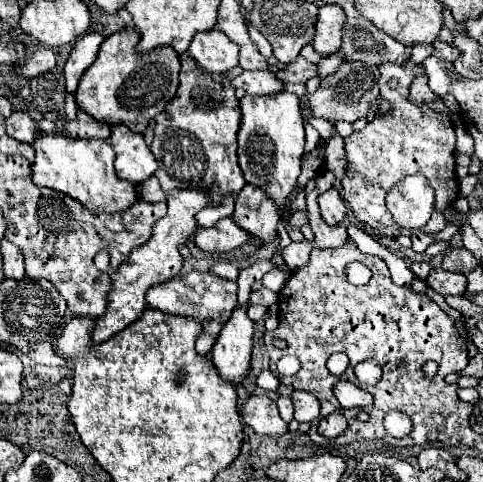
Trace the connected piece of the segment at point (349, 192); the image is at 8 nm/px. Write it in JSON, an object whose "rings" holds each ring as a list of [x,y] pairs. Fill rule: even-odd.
{"rings":[[[407,60],[407,66],[395,66],[395,64],[383,64],[379,66],[381,78],[381,98],[389,100],[393,104],[393,110],[387,116],[379,116],[359,132],[353,132],[349,138],[345,138],[345,152],[347,152],[347,176],[341,180],[343,186],[343,198],[351,206],[355,218],[375,230],[381,236],[397,238],[399,234],[407,234],[407,230],[399,228],[397,222],[391,218],[385,196],[387,190],[405,178],[407,174],[423,174],[429,178],[429,184],[435,190],[437,202],[435,209],[428,221],[428,234],[434,235],[443,230],[445,218],[443,210],[449,206],[447,196],[459,196],[459,184],[455,176],[455,130],[453,124],[447,122],[447,118],[439,118],[439,114],[431,114],[425,106],[411,106],[407,102],[407,90],[411,86],[411,78],[415,74],[425,74],[423,66],[415,66],[411,60]],[[439,198],[445,198],[445,202],[439,202]]]}

